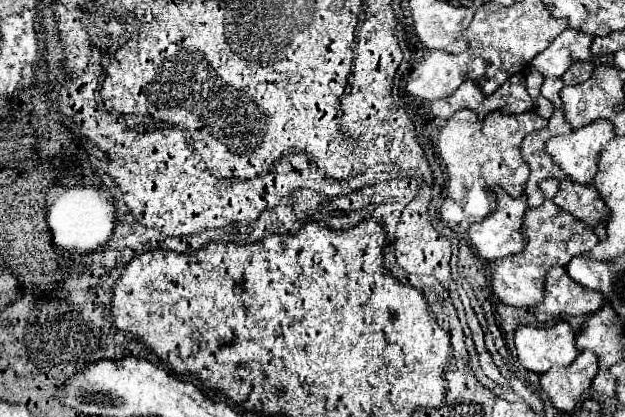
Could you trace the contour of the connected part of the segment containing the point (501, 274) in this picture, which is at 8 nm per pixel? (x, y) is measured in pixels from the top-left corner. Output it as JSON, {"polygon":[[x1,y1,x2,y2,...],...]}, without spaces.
{"polygon":[[545,200,541,206,531,208,525,214,523,234,527,238,527,248,521,254,507,256,493,264,491,286,495,296,509,306,537,306,543,300,545,292,545,274,551,266,567,266,569,260,577,254,591,250,599,240,595,232,585,226,585,222,573,218,569,212,555,206,553,200]]}

